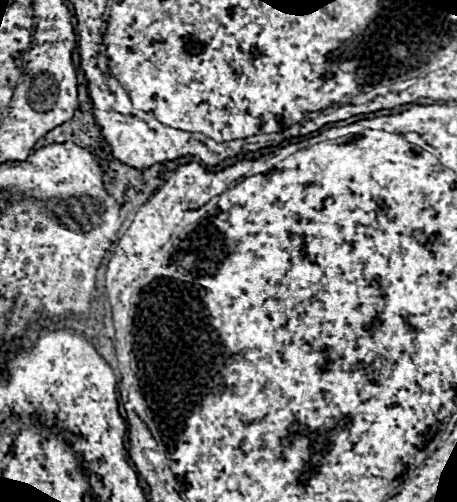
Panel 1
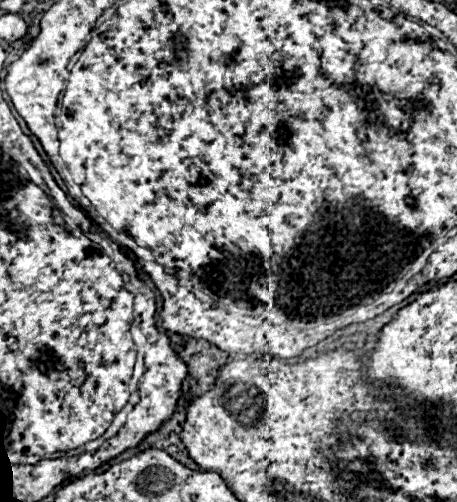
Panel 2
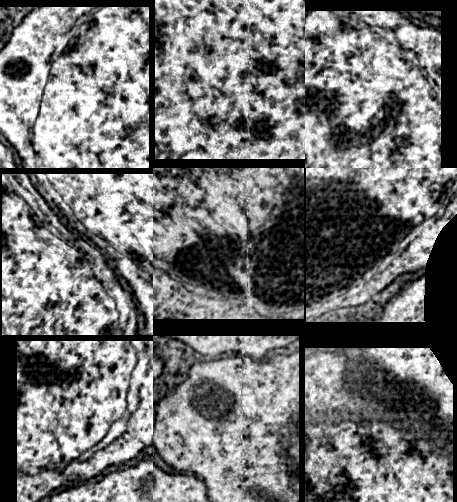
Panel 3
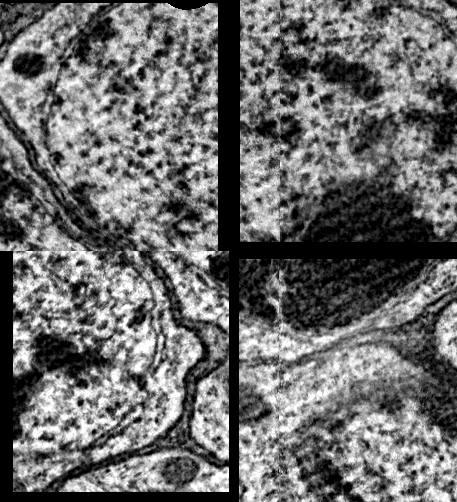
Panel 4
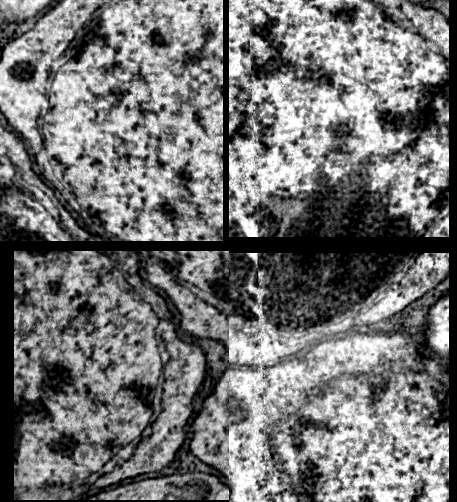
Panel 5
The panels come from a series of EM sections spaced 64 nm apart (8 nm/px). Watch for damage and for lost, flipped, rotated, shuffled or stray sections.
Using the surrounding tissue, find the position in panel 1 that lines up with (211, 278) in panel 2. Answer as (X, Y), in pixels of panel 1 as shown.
(210, 225)

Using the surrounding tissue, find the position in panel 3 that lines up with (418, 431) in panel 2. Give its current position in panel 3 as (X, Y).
(393, 443)

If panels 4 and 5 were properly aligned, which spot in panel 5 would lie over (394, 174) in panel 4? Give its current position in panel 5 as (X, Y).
(369, 171)

